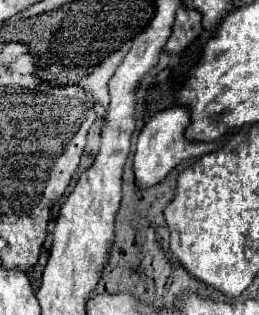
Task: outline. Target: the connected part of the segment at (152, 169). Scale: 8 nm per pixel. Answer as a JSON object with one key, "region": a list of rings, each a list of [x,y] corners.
{"region":[[[174,106],[170,110],[158,112],[146,122],[146,126],[142,128],[142,132],[138,136],[138,148],[134,154],[134,178],[136,178],[136,186],[140,190],[160,184],[166,178],[166,174],[182,160],[186,160],[190,156],[202,156],[202,154],[218,148],[224,142],[224,140],[210,142],[210,144],[188,142],[184,138],[184,130],[188,128],[188,124],[190,124],[190,112],[184,106]]]}

